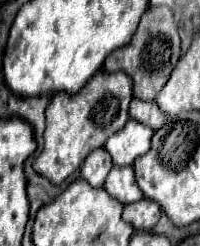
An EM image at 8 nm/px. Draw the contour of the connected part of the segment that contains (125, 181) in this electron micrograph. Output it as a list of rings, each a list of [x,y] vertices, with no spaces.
[[[113,166],[105,180],[105,190],[121,204],[131,204],[143,198],[135,180],[133,166]]]

